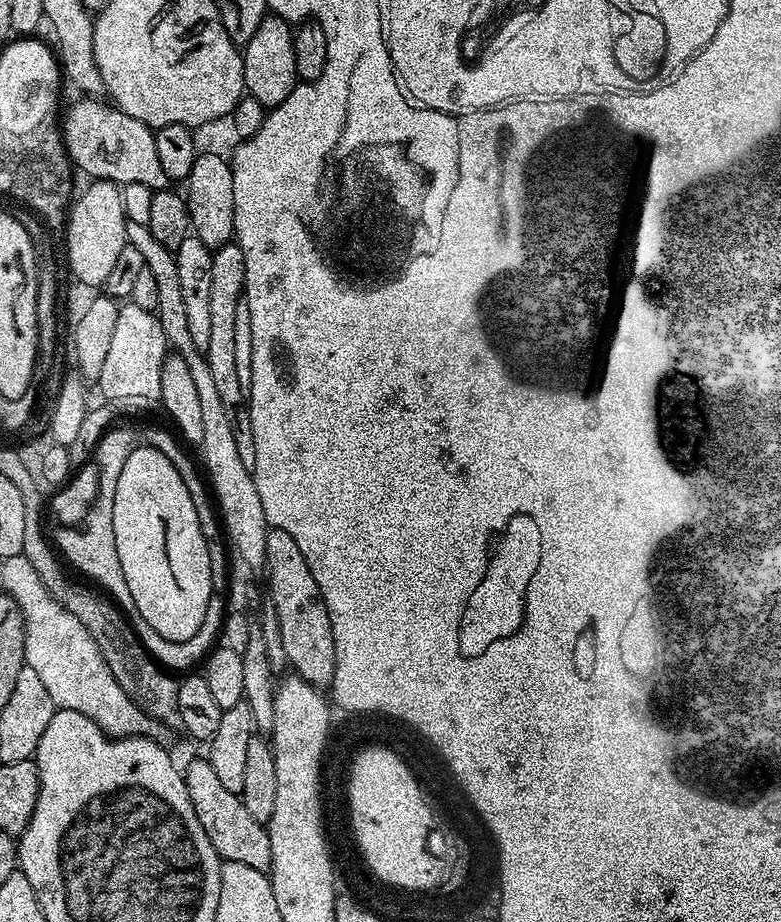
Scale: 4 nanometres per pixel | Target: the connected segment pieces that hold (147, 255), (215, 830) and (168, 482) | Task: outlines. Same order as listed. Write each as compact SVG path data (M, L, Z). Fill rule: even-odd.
M128 219L126 234L129 244L142 253L145 267L148 268L157 283L158 306L155 314L166 334L169 347L177 353L179 359L186 362L190 369L194 386L197 387L198 399L201 402L202 442L200 451L204 460L204 470L210 483L221 519L225 535L229 543L234 544L237 557L246 562L251 573L260 573L267 567L266 538L268 537L269 523L262 507L262 500L258 495L258 488L254 484L251 469L243 465L239 457L235 425L230 420L230 410L219 397L215 388L215 381L211 375L208 360L203 354L203 349L198 347L191 337L190 326L187 325L186 306L183 303L182 286L179 285L179 273L175 253L158 241L151 234L147 224Z
M207 758L190 761L183 773L194 814L198 814L198 822L202 822L202 830L206 830L206 838L210 838L210 846L214 846L221 861L242 862L242 866L254 866L254 870L267 873L272 867L267 827L250 818L237 793L222 786L218 774L214 774L214 766L210 766Z
M134 450L126 458L126 466L122 466L122 474L118 474L118 486L114 490L114 517L116 518L116 535L120 546L120 557L124 562L124 570L128 575L128 583L131 584L133 596L141 608L142 618L154 626L158 634L167 640L189 640L198 634L202 626L200 616L204 616L204 604L208 604L208 556L204 556L204 540L200 540L202 526L198 518L198 510L194 510L194 502L189 502L188 492L184 492L184 484L180 484L180 476L172 472L170 458L156 456L156 452L139 452Z

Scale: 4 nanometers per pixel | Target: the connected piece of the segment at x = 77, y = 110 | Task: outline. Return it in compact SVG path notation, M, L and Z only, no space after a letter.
M80 98L62 116L64 149L77 169L80 168L92 180L113 180L118 185L142 182L153 190L169 187L168 175L158 163L158 150L153 129L138 118L120 111L100 98Z

